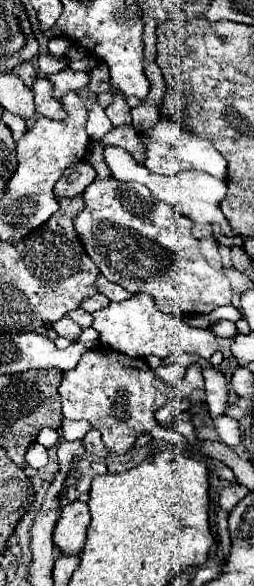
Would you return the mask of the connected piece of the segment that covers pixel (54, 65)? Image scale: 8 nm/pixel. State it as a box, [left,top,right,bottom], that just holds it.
[38,55,68,75]

